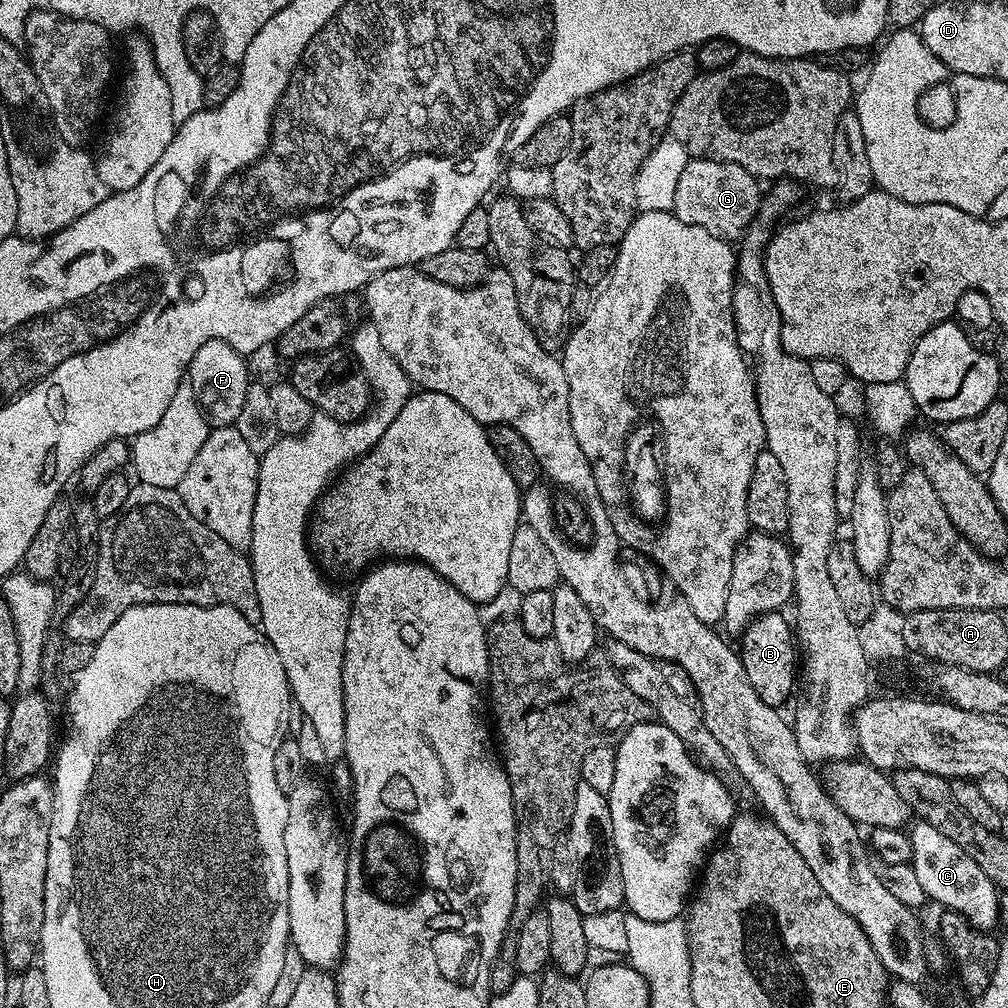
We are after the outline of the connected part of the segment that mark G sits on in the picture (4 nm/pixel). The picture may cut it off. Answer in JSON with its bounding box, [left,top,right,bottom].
[672,158,762,242]

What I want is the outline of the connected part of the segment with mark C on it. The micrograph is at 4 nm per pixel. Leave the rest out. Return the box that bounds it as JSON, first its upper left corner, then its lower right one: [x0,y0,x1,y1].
[908,823,1001,932]

